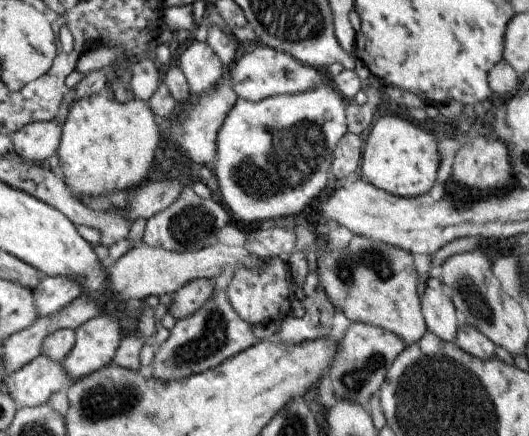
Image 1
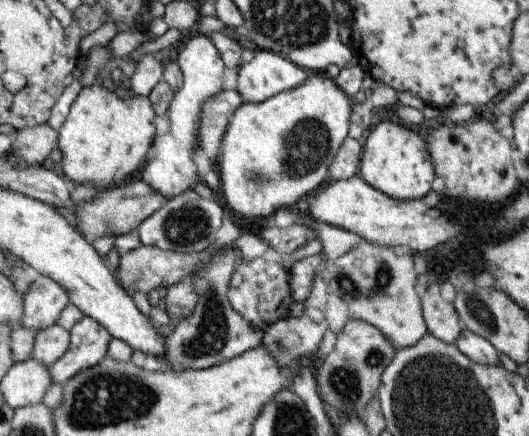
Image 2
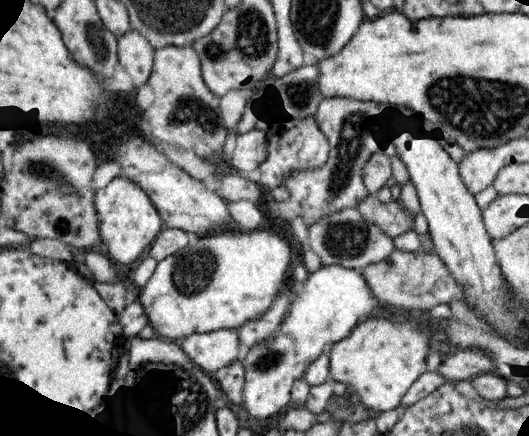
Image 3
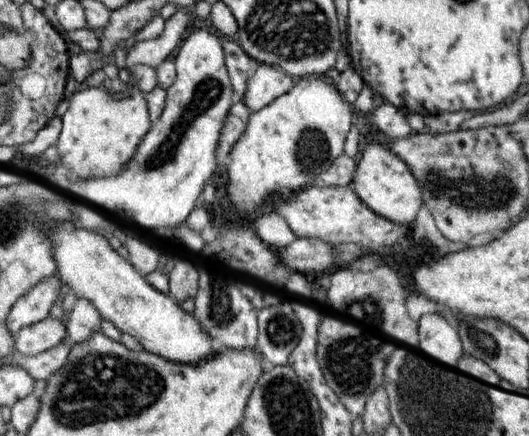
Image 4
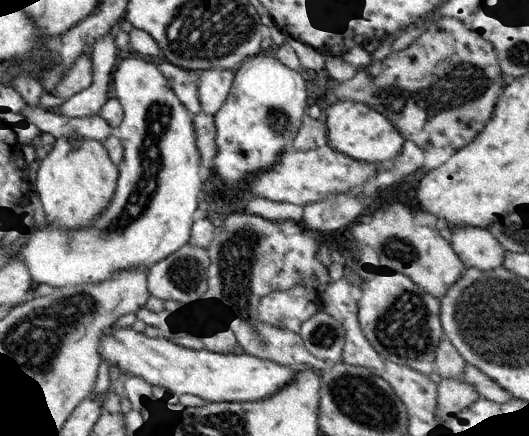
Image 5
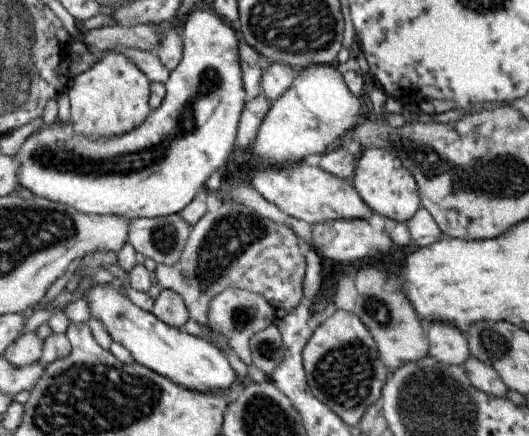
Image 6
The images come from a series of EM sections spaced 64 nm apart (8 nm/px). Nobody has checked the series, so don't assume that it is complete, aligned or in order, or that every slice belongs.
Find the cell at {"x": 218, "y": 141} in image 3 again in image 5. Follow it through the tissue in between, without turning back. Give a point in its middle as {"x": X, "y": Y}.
{"x": 428, "y": 258}

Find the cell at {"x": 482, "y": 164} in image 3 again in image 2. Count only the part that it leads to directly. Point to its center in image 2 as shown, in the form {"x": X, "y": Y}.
{"x": 90, "y": 340}

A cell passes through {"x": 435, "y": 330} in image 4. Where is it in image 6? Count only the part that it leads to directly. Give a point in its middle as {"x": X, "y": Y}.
{"x": 448, "y": 344}

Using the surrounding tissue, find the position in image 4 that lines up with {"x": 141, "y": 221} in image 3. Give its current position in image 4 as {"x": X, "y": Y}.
{"x": 375, "y": 182}

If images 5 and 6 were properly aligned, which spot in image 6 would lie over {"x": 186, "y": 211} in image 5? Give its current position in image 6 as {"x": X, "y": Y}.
{"x": 196, "y": 179}

